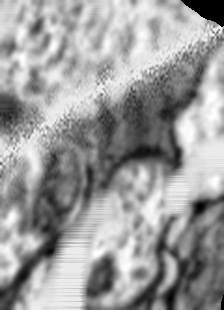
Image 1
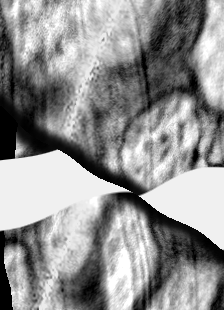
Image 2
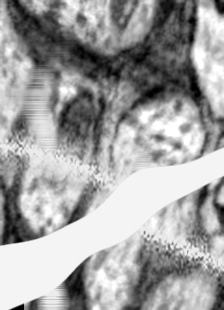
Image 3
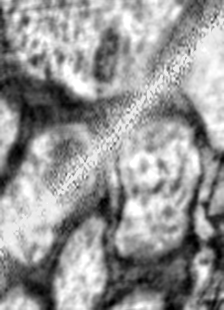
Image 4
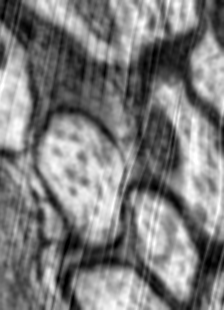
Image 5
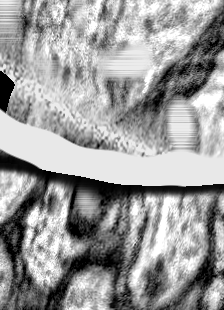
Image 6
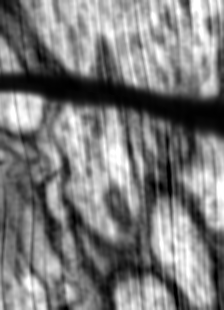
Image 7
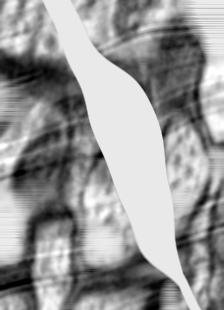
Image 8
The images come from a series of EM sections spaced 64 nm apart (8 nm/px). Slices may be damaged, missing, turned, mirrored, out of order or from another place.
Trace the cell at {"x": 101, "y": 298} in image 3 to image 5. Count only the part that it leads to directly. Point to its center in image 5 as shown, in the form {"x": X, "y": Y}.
{"x": 166, "y": 253}

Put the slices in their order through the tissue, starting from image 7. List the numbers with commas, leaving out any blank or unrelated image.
7, 1, 6, 4, 2, 3, 8, 5

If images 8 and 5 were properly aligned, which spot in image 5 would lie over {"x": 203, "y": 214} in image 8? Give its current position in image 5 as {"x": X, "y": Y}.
{"x": 51, "y": 216}

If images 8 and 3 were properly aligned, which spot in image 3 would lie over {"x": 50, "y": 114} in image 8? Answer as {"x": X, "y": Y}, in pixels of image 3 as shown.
{"x": 80, "y": 81}

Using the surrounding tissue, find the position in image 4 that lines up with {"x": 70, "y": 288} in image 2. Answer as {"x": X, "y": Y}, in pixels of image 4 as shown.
{"x": 29, "y": 276}

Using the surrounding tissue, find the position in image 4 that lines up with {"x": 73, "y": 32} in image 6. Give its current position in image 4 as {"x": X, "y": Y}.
{"x": 57, "y": 36}

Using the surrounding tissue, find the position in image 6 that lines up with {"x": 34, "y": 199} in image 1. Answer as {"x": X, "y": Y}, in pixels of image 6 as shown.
{"x": 70, "y": 204}

